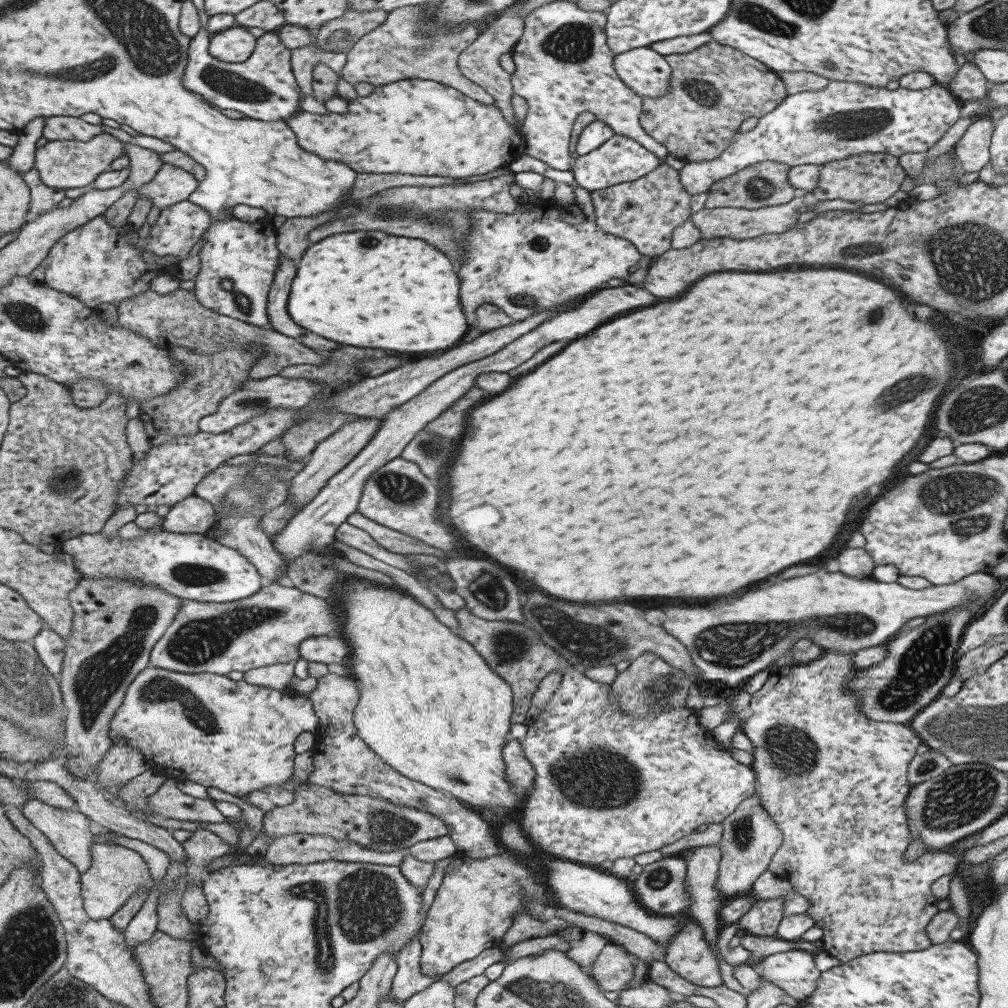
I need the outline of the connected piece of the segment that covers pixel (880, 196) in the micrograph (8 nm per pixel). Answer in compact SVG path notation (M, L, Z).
M859 153L843 160L832 160L820 165L819 180L811 194L817 200L847 200L862 204L883 202L899 190L905 174L897 157L887 153Z

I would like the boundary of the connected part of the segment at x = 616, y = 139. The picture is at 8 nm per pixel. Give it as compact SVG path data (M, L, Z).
M613 134L603 145L572 161L571 172L575 182L585 190L599 190L621 182L631 182L660 165L659 158L631 138Z

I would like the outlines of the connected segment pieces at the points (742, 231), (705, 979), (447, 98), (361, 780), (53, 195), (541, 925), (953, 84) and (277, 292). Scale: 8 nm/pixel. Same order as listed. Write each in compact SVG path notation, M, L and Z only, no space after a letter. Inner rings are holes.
M793 197L785 204L775 204L775 206L764 206L747 210L745 208L719 207L712 209L701 209L691 214L691 223L699 229L701 239L711 239L713 237L729 237L735 240L750 239L759 235L779 234L793 228L797 223L799 208L803 206L803 198Z
M675 917L675 934L665 944L666 952L663 962L672 972L675 972L686 982L695 984L697 987L716 988L722 986L717 964L720 958L725 964L733 967L733 977L745 991L756 990L756 987L760 986L760 982L762 982L759 974L754 968L742 965L751 958L751 953L741 945L737 945L735 948L729 947L730 940L736 931L737 929L733 923L728 924L717 933L715 943L709 944L705 942L703 930L695 921ZM677 919L679 919L679 930L677 930Z
M401 79L392 83L377 85L367 96L355 96L347 100L347 112L337 114L329 112L327 114L312 114L299 110L293 117L287 119L286 125L291 129L291 133L296 140L297 146L305 152L311 152L319 156L321 160L333 160L333 162L343 162L356 174L369 172L369 174L411 174L411 176L441 176L451 178L465 178L465 176L475 176L475 174L485 174L491 172L499 166L509 165L515 158L522 155L524 141L522 134L513 129L501 111L494 104L481 104L454 88L439 84L433 80L421 79Z
M327 673L317 679L317 685L307 697L317 716L318 726L314 732L319 734L314 748L310 750L313 770L307 777L309 783L329 788L337 794L361 794L361 796L381 798L397 806L415 808L432 814L441 819L451 830L449 839L455 850L464 852L469 858L478 859L508 853L507 849L495 843L495 839L489 834L487 824L479 817L478 812L471 810L449 794L401 776L399 772L395 772L388 764L381 761L357 736L352 716L359 698L359 683L353 679L353 676Z
M32 167L27 172L21 173L21 178L29 187L30 198L28 212L32 216L40 215L41 212L47 212L57 208L57 204L64 198L64 189L49 188L41 184L38 172Z
M526 913L515 914L511 922L511 926L509 926L507 932L503 934L498 944L501 952L525 939L553 935L553 933L557 931L562 931L570 927L565 920L557 918L556 916L549 920L540 921L532 918Z
M967 62L958 68L946 89L959 102L966 101L970 103L974 99L981 100L987 97L988 85L981 72L978 72L973 64Z
M279 254L279 264L267 295L267 318L273 331L298 340L299 336L307 332L301 326L297 326L287 314L287 294L293 276L295 276L293 261Z

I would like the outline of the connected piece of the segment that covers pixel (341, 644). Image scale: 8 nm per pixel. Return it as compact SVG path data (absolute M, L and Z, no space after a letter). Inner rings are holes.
M311 636L301 640L297 650L299 657L303 657L307 662L320 662L323 664L341 664L346 666L351 651L348 642L337 637Z

